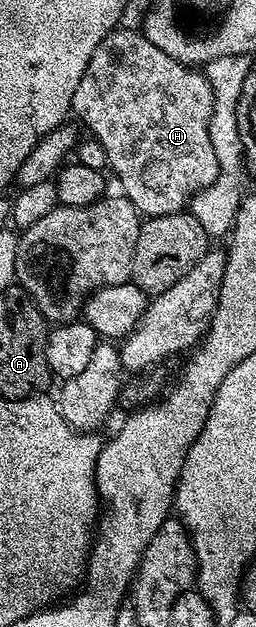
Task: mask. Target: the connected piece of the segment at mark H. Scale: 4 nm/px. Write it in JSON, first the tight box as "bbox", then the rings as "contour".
{"bbox":[72,27,221,219],"contour":[[[118,27],[95,47],[87,63],[87,71],[83,71],[83,79],[79,79],[79,87],[75,87],[72,112],[78,113],[90,129],[88,132],[104,143],[109,143],[121,132],[131,132],[133,125],[145,125],[145,157],[113,155],[108,158],[108,168],[117,172],[121,180],[120,192],[136,207],[142,218],[148,219],[182,212],[190,204],[192,194],[216,183],[217,176],[221,174],[221,164],[215,155],[209,130],[213,88],[208,77],[196,68],[171,59],[171,55],[159,51],[159,47],[151,43],[144,33],[133,29]]]}

